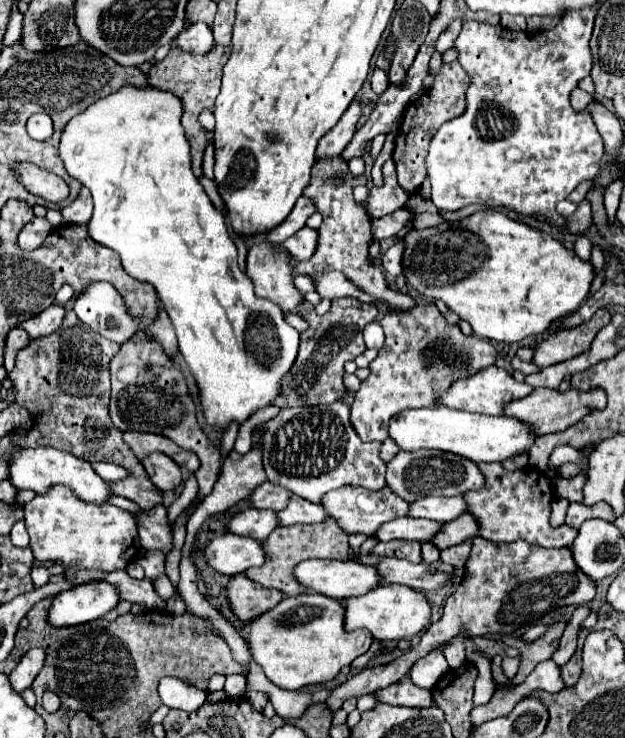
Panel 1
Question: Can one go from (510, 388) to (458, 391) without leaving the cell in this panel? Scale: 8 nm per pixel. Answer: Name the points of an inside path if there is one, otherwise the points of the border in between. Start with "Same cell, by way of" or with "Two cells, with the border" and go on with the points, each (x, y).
Same cell, by way of (485, 391)

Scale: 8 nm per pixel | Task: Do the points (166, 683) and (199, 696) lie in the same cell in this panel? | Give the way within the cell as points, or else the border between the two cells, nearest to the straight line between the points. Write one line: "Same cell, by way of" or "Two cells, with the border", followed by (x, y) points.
Same cell, by way of (183, 696)

